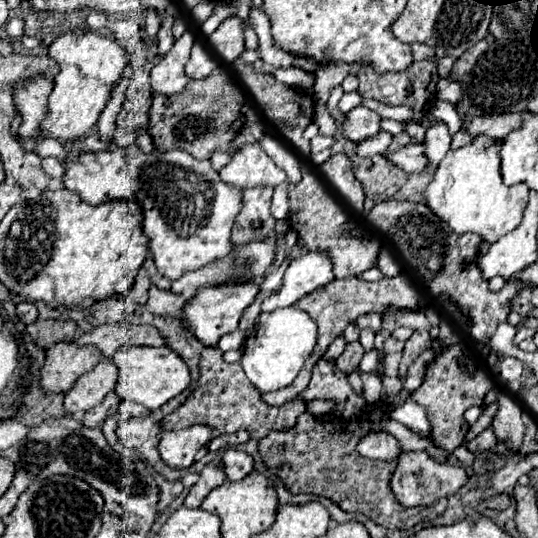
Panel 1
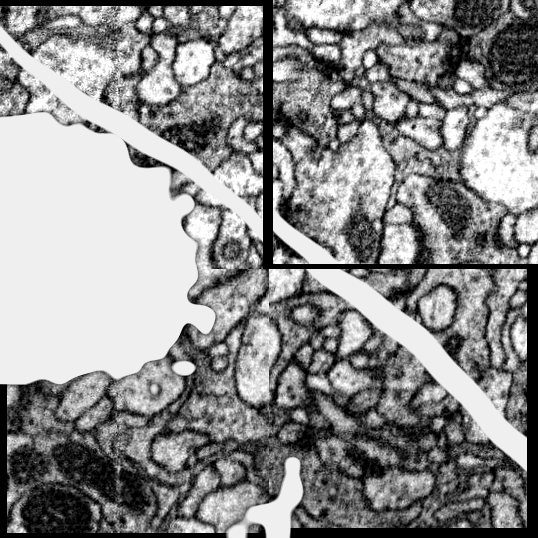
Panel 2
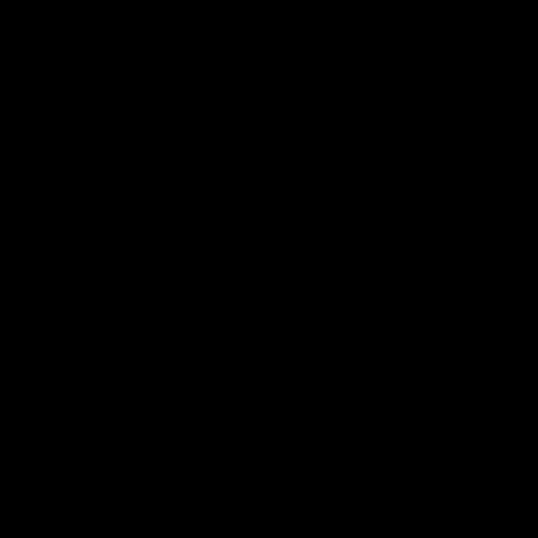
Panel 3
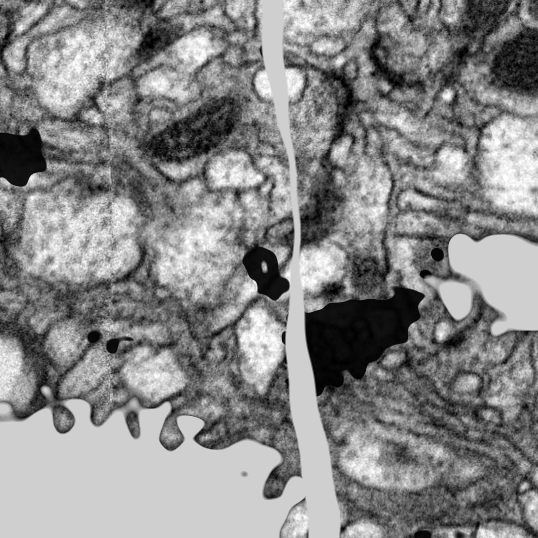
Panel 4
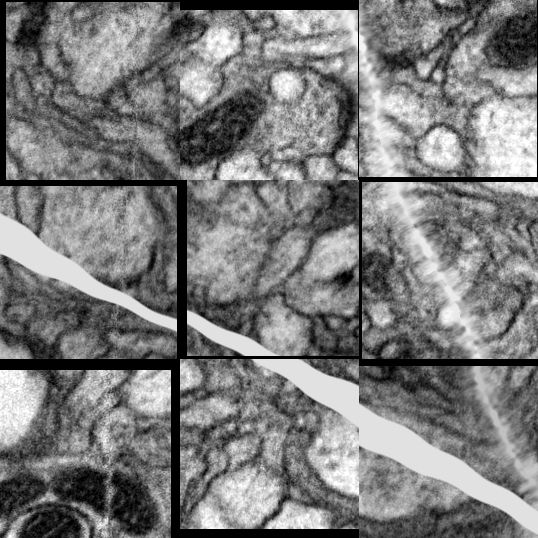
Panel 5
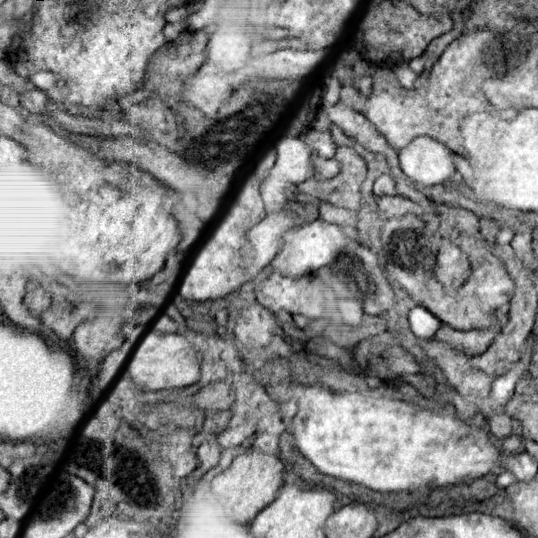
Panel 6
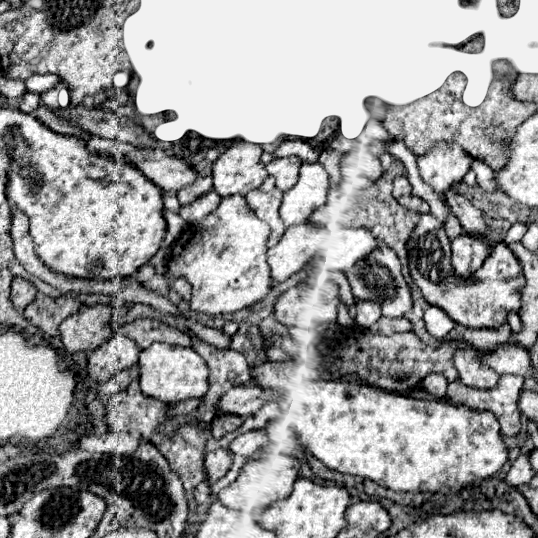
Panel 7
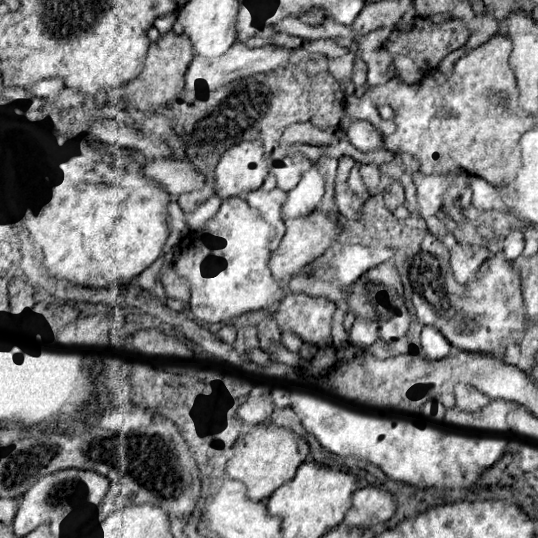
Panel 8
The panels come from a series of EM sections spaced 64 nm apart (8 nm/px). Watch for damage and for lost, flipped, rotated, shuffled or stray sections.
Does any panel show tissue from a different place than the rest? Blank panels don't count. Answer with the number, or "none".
none

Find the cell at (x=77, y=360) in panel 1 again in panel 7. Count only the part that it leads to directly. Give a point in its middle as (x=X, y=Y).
(x=89, y=329)

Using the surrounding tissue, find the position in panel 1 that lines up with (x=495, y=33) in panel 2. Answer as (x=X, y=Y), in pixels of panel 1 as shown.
(x=478, y=52)

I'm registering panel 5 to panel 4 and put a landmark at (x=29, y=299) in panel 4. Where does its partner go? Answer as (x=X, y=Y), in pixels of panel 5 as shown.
(x=38, y=313)

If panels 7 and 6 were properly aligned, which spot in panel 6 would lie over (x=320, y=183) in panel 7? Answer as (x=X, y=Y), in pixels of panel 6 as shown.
(x=300, y=162)

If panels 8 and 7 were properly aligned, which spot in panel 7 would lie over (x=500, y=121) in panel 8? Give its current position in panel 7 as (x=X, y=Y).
(x=503, y=106)

